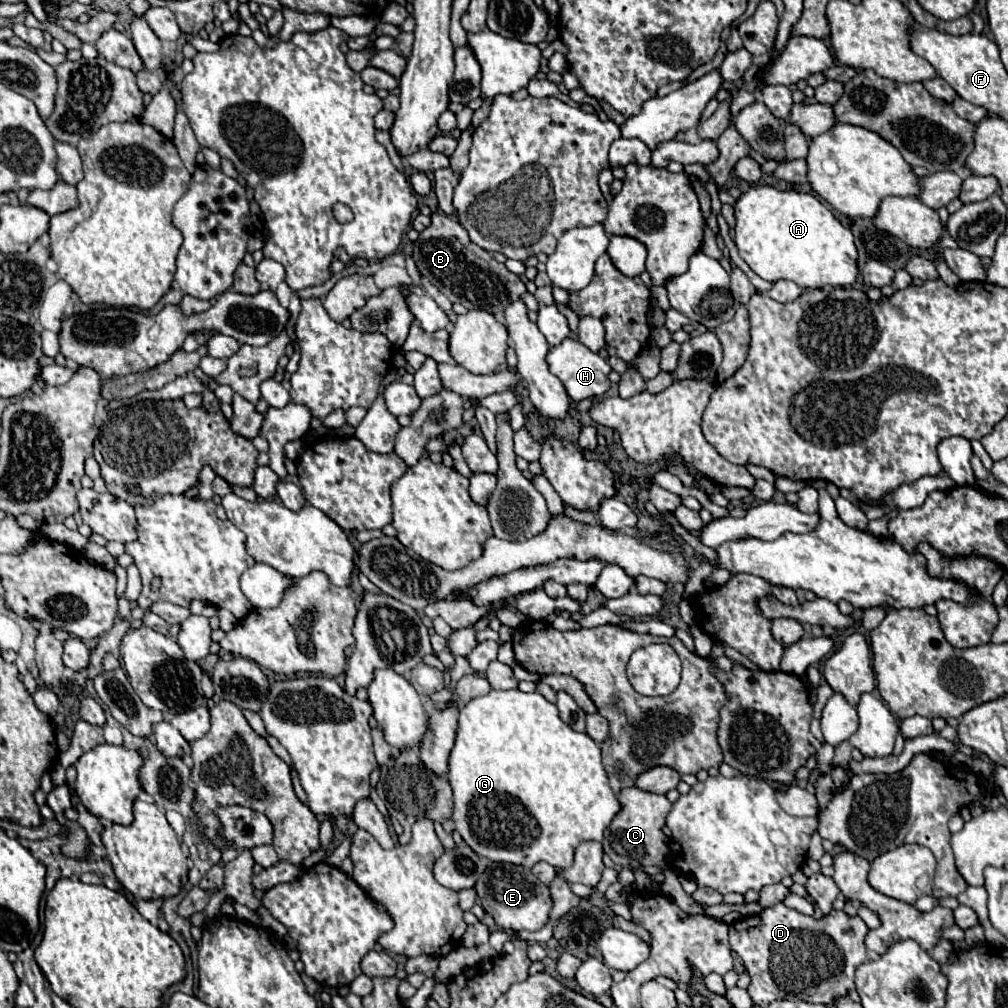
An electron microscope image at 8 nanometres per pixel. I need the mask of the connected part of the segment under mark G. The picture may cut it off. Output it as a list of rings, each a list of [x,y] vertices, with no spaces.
[[[492,689],[484,697],[472,699],[458,715],[458,731],[456,731],[456,743],[450,753],[450,771],[448,771],[448,781],[454,791],[454,809],[452,809],[452,819],[456,823],[456,831],[462,835],[462,839],[480,855],[488,857],[492,861],[504,861],[504,863],[514,863],[530,869],[538,861],[546,861],[554,867],[570,867],[574,861],[574,849],[582,841],[602,841],[604,829],[610,825],[614,815],[620,811],[620,803],[616,795],[610,791],[608,785],[608,775],[602,767],[602,755],[600,755],[600,745],[594,743],[586,733],[576,733],[572,731],[560,717],[556,705],[546,701],[540,693],[522,693],[520,689],[510,689],[510,691],[496,691]]]

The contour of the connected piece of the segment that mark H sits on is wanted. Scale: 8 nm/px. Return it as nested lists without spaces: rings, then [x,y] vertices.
[[[566,337],[560,345],[550,347],[546,355],[546,363],[548,363],[548,369],[564,383],[566,393],[572,397],[572,401],[596,399],[596,397],[602,397],[610,389],[608,373],[612,371],[612,367],[598,353],[590,351],[586,345],[582,345],[580,341],[572,337]]]

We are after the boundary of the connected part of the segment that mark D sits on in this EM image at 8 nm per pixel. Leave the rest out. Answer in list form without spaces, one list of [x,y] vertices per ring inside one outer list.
[[[776,903],[758,915],[732,923],[730,947],[742,957],[752,977],[748,995],[756,1005],[766,1007],[776,999],[830,1005],[834,995],[848,995],[848,991],[854,989],[854,971],[868,961],[864,945],[866,933],[868,927],[860,917],[848,917],[842,911],[814,919],[784,903]]]

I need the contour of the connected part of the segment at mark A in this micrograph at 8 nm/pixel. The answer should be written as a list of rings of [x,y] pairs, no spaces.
[[[770,185],[750,187],[734,205],[736,219],[734,241],[738,245],[740,257],[748,267],[766,281],[788,279],[806,289],[822,289],[824,285],[848,287],[858,277],[858,251],[854,245],[852,231],[846,229],[832,211],[810,193],[798,191],[778,191]]]

